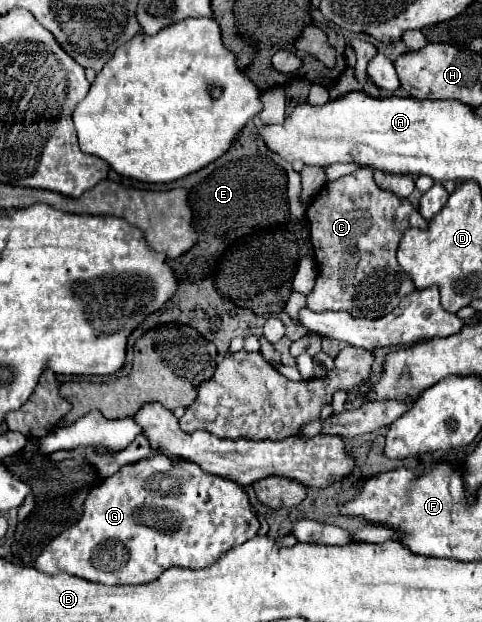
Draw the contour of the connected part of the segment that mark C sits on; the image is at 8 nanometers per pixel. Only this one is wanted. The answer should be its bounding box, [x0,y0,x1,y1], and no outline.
[306,169,426,319]

